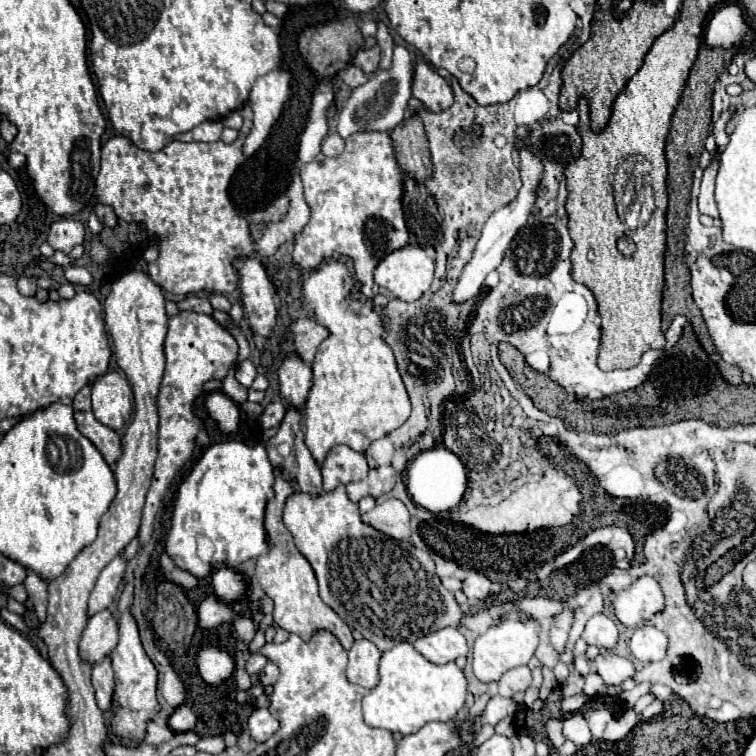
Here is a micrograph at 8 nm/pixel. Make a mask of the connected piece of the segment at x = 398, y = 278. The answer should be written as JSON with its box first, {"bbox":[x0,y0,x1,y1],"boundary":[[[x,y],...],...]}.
{"bbox":[375,245,435,301],"boundary":[[[407,245],[389,253],[375,269],[375,283],[389,289],[395,299],[415,301],[433,281],[435,263],[419,245]]]}

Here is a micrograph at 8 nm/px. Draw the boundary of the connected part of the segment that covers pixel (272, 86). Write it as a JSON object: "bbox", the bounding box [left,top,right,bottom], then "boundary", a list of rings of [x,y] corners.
{"bbox":[243,67,293,157],"boundary":[[[281,67],[259,77],[249,93],[249,107],[253,109],[253,129],[245,139],[243,153],[251,157],[269,135],[273,123],[281,115],[285,101],[291,97],[293,75]]]}

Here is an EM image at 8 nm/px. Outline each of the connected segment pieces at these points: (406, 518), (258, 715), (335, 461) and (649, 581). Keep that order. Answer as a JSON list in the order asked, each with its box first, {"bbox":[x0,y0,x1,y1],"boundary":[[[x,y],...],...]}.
[{"bbox":[363,499,411,541],"boundary":[[[387,499],[375,505],[375,509],[363,515],[363,521],[393,539],[401,539],[401,541],[411,539],[411,525],[409,525],[411,515],[403,505],[403,501],[399,499]]]},{"bbox":[249,709,279,743],"boundary":[[[255,709],[249,717],[249,733],[257,743],[267,741],[279,729],[279,721],[267,709]]]},{"bbox":[321,445,369,491],"boundary":[[[337,445],[321,465],[323,487],[325,491],[333,491],[337,485],[361,481],[367,477],[367,471],[369,467],[363,453],[355,453],[347,445]]]},{"bbox":[613,577,665,627],"boundary":[[[641,577],[627,591],[613,597],[613,609],[617,619],[625,627],[637,627],[649,621],[655,613],[665,609],[665,597],[661,585],[653,577]]]}]

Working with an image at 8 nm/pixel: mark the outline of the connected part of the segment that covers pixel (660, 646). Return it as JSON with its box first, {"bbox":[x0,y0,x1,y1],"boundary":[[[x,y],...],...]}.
{"bbox":[629,625,667,661],"boundary":[[[645,625],[635,629],[629,641],[629,647],[639,661],[661,661],[667,651],[667,637],[663,631],[651,625]]]}

